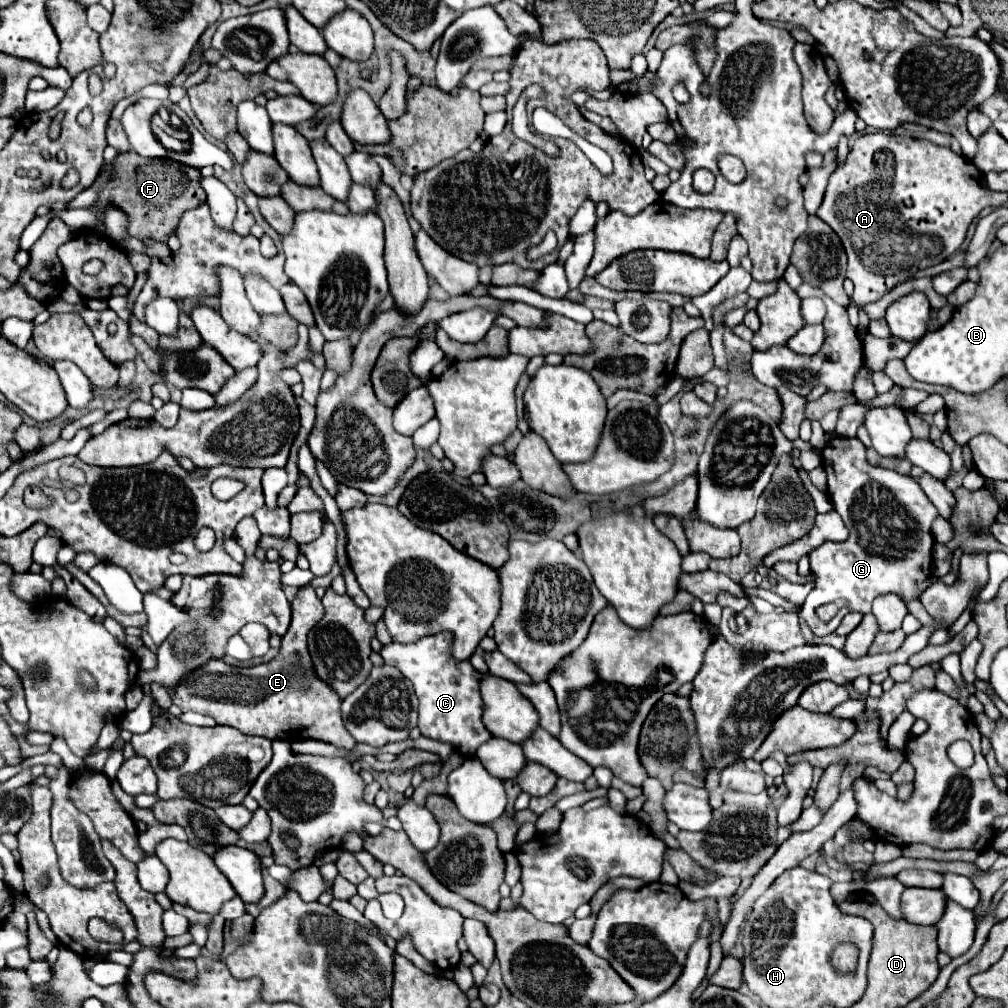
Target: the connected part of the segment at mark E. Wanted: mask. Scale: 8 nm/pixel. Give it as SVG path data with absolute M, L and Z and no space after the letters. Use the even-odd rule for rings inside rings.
M302 586L290 604L292 604L292 624L290 624L288 632L282 636L282 648L276 658L272 658L270 662L264 662L260 666L252 666L252 668L234 668L222 660L208 660L206 664L202 664L194 672L186 674L178 682L178 688L172 692L172 702L182 712L196 710L200 714L208 714L218 724L238 728L242 734L264 736L270 740L286 740L286 742L312 738L312 740L328 742L332 746L350 751L356 741L346 730L342 716L340 716L342 698L326 682L322 682L316 676L314 664L312 664L312 658L308 652L308 644L306 644L308 632L324 616L324 606L322 606L320 598L314 594L312 586Z

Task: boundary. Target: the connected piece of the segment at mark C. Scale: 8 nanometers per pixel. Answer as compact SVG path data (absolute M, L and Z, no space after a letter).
M434 634L420 638L412 644L390 642L380 648L380 656L386 664L396 666L416 690L420 700L418 706L418 728L422 736L442 740L452 744L462 756L474 756L478 744L490 740L490 732L482 724L482 698L480 698L480 678L470 666L470 662L458 662L450 656L452 636L450 634Z

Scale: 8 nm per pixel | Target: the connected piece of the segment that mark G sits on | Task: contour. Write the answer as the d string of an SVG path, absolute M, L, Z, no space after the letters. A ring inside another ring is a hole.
M832 438L822 450L822 466L828 474L830 502L846 522L850 536L846 542L826 542L810 552L810 568L816 574L816 586L802 604L800 614L816 636L832 634L848 612L868 614L872 610L872 600L880 594L898 592L904 596L904 602L920 596L920 584L932 572L934 538L930 526L938 518L938 510L934 508L934 504L930 504L930 500L926 500L926 494L922 492L922 488L918 488L918 482L894 470L870 466L866 460L866 448L858 438ZM838 600L844 604L838 608L836 616L828 624L822 622L816 614L816 608Z

